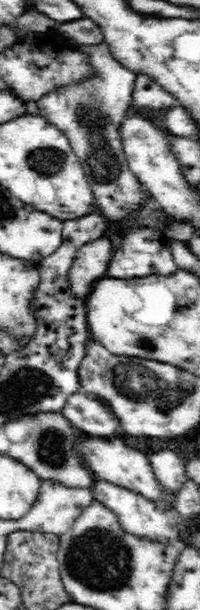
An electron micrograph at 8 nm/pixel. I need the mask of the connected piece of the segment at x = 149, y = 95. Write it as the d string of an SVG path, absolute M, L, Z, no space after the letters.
M136 73L132 106L135 112L156 112L168 114L172 107L178 107L178 99L169 90L162 88L146 73Z

